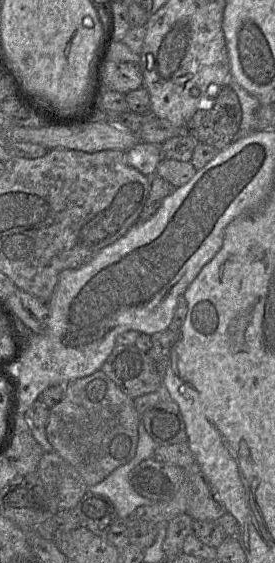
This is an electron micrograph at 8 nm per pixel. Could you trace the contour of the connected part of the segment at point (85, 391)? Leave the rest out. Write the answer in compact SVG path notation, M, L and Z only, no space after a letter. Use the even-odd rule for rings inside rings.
M98 370L65 384L64 397L49 410L45 433L53 451L79 473L88 487L92 487L134 458L139 423L134 399Z

